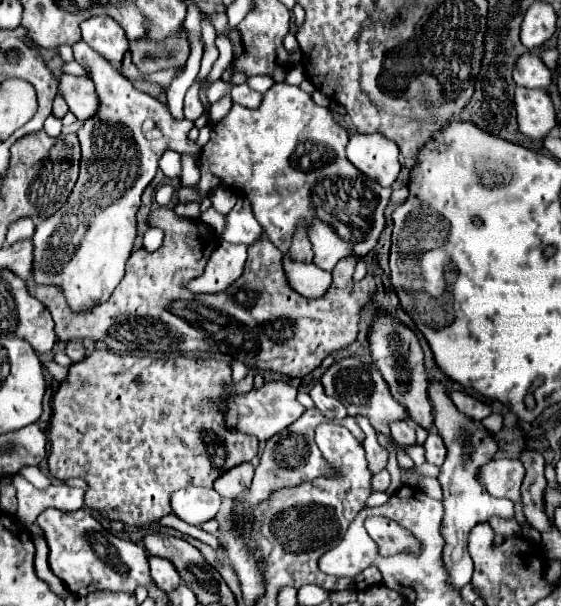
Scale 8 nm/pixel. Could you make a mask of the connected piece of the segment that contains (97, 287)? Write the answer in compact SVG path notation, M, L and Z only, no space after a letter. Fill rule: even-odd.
M78 41L72 49L74 59L88 69L100 103L98 113L86 119L78 129L82 159L74 191L54 217L36 225L32 237L34 273L30 279L38 285L54 285L62 289L72 311L86 311L106 301L124 277L124 265L132 253L136 237L140 195L154 179L162 153L176 149L178 153L198 155L200 147L188 141L188 129L194 127L192 121L174 119L168 105L134 89L134 85L122 77L110 61L96 53L88 43ZM98 139L106 139L106 147L100 149L100 145L96 145ZM114 139L126 139L126 145L118 143L114 147Z

